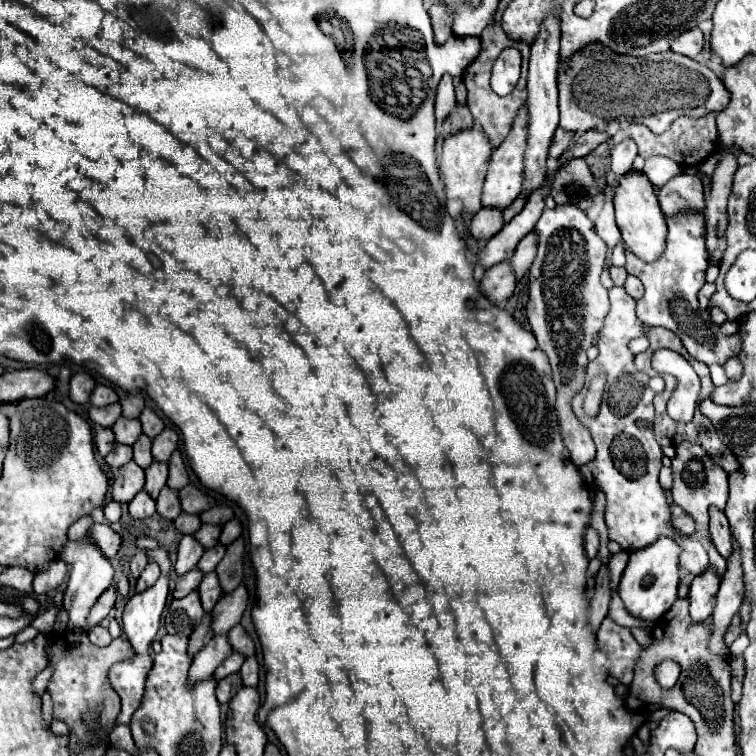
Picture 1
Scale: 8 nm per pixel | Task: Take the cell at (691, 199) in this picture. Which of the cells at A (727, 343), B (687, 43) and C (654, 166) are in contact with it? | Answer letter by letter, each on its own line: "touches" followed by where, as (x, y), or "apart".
A: touches (685, 212)
B: apart
C: touches (667, 180)

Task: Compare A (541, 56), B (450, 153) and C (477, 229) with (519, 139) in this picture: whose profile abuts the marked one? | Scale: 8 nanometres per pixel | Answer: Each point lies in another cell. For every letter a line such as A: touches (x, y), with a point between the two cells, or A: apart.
A: touches (525, 146)
B: touches (485, 178)
C: touches (492, 207)

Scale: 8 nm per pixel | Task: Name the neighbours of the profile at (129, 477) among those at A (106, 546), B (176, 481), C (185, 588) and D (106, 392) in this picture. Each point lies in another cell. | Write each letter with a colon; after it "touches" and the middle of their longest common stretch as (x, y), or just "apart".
A: apart
B: apart
C: apart
D: apart

